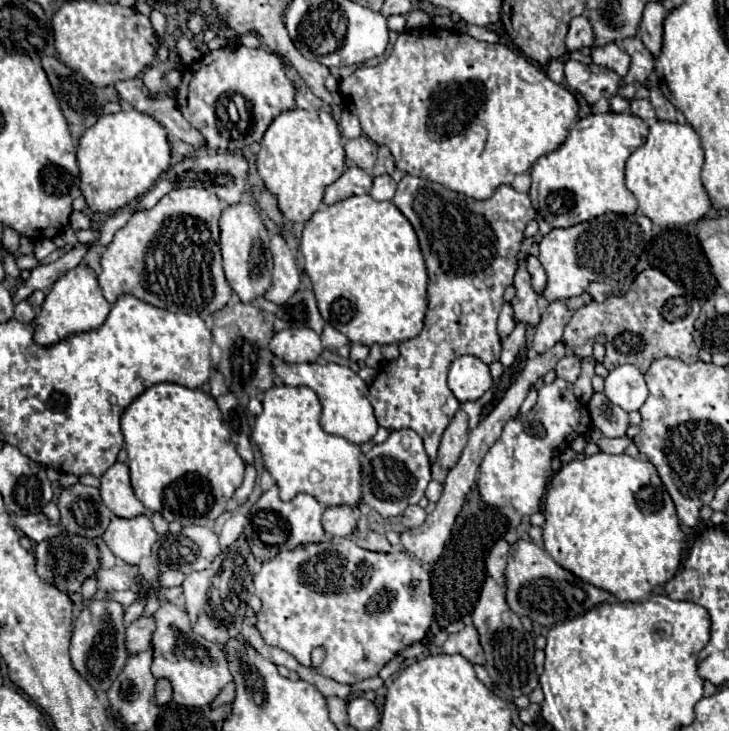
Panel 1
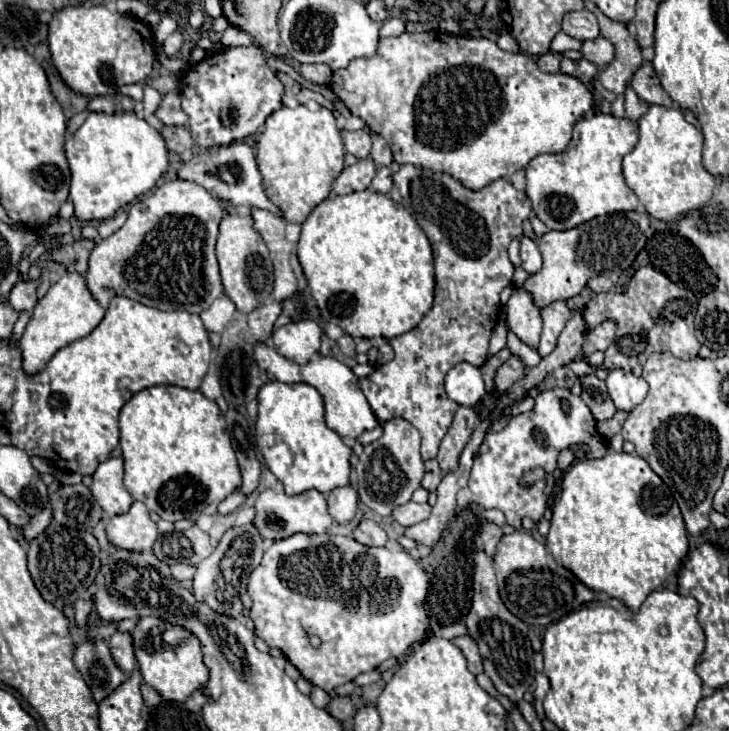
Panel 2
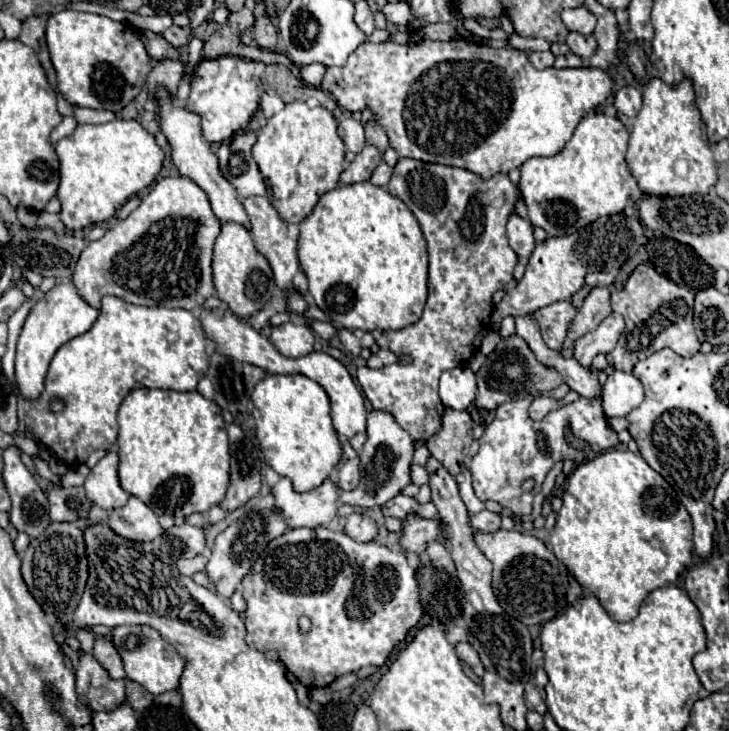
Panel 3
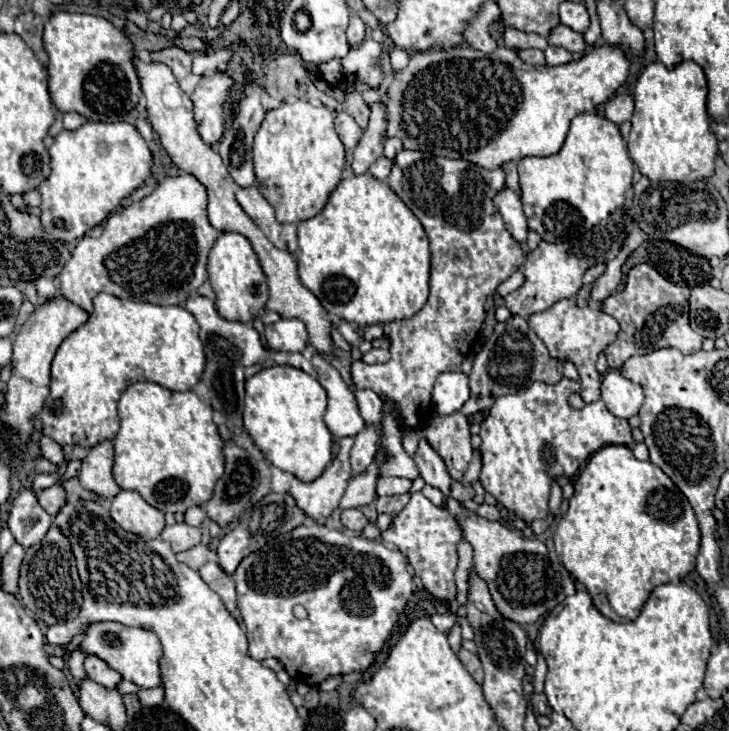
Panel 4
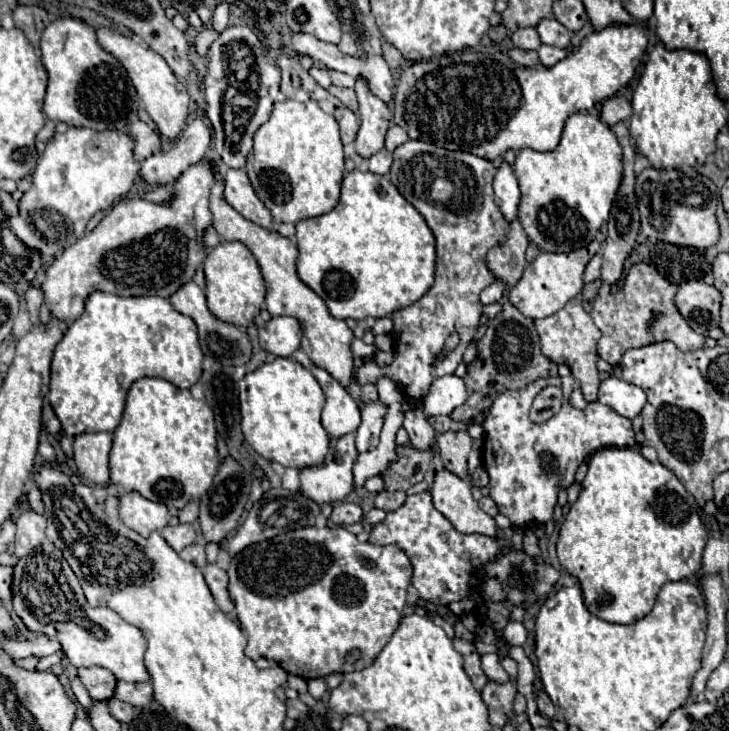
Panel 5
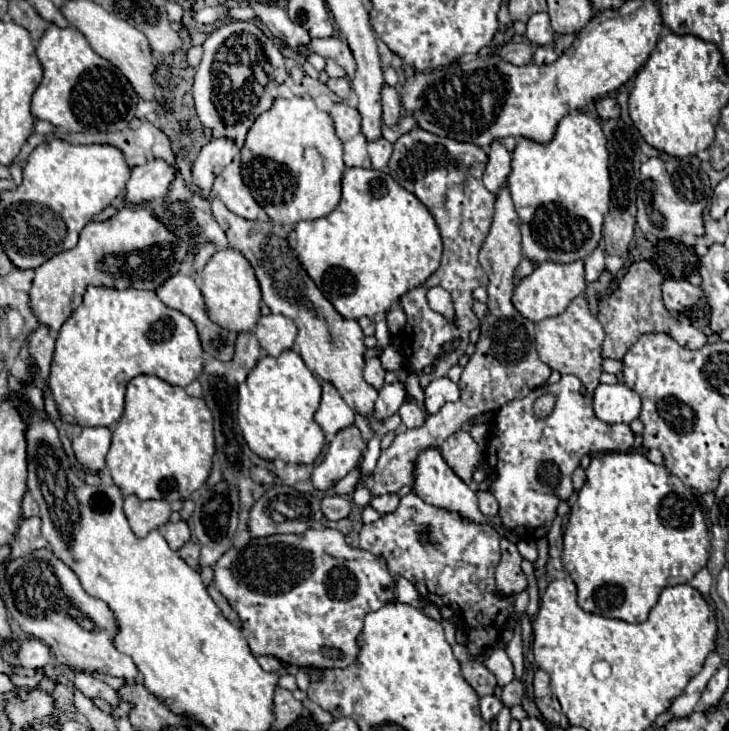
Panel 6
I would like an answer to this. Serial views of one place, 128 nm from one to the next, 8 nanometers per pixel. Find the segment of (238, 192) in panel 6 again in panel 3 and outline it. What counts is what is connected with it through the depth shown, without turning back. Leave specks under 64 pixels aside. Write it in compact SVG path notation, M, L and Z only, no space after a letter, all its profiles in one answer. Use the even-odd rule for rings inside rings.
M252 196L248 200L242 200L242 206L244 206L244 210L246 210L248 218L250 218L254 244L268 258L268 262L270 262L270 266L274 270L276 286L280 290L290 290L294 286L292 284L292 278L298 272L298 256L296 256L296 240L288 238L288 234L286 234L286 222L278 216L276 208L272 206L272 202L268 198Z

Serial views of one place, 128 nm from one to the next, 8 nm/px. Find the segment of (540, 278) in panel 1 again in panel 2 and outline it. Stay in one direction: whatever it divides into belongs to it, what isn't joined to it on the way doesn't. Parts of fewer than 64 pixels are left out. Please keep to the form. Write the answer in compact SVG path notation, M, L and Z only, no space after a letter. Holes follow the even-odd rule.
M524 236L524 240L522 240L520 258L522 258L522 268L524 268L530 276L536 274L536 272L540 272L540 268L542 268L542 258L540 258L538 246L536 246L536 242L532 242L532 240L526 238L526 236Z

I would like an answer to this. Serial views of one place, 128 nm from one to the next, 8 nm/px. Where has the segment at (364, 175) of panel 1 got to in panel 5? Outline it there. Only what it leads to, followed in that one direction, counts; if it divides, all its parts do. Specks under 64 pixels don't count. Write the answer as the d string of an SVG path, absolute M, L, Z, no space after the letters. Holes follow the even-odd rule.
M356 80L354 90L358 94L360 118L362 118L362 126L354 144L356 152L362 158L370 158L384 148L384 138L392 120L392 110L386 106L386 102L382 102L368 90L364 80Z

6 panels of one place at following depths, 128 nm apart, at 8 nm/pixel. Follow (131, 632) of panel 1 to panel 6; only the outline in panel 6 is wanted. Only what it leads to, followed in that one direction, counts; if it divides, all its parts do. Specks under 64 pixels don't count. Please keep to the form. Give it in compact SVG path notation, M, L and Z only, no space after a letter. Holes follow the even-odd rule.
M76 672L76 678L74 678L74 686L84 692L86 696L92 696L92 698L104 698L110 706L116 706L120 696L114 688L110 688L106 682L94 678L90 672Z

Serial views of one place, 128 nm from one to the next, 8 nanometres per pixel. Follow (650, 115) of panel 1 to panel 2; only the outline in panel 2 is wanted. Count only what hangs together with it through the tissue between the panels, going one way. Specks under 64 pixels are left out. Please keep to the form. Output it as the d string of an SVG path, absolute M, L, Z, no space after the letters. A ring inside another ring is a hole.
M630 86L626 88L624 96L626 96L626 102L624 102L624 106L626 106L626 118L628 120L640 120L648 112L650 104L644 102L644 100L640 100Z

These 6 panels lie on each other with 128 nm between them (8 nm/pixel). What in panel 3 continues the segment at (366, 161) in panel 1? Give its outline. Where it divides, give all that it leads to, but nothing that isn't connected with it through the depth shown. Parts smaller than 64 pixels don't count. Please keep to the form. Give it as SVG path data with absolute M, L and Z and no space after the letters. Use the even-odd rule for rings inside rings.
M344 118L344 120L340 120L340 124L338 124L338 134L340 134L340 138L344 140L346 148L348 148L350 152L354 152L354 154L358 154L358 152L366 146L364 128L362 128L362 124L360 124L358 120L354 120L354 118Z

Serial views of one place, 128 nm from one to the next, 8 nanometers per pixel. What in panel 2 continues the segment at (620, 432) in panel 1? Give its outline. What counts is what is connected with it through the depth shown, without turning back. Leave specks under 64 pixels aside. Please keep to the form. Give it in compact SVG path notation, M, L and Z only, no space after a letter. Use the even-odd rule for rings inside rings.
M582 376L582 400L584 404L590 408L592 416L598 422L610 420L616 414L616 406L610 400L608 392L606 392L606 384L602 380L598 380L596 376Z

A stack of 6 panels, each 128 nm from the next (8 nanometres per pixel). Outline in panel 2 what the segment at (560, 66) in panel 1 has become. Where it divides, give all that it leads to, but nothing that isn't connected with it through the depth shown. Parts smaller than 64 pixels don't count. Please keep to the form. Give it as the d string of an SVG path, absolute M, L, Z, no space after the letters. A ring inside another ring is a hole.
M548 52L548 54L538 56L538 68L542 72L548 72L548 74L560 72L560 56L554 54L554 52Z

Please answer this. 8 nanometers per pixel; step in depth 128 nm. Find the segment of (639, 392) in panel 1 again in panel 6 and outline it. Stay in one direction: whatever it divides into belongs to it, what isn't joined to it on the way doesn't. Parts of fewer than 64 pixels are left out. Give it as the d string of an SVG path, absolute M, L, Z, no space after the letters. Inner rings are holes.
M620 382L600 384L594 392L594 412L608 424L630 424L640 414L640 396Z

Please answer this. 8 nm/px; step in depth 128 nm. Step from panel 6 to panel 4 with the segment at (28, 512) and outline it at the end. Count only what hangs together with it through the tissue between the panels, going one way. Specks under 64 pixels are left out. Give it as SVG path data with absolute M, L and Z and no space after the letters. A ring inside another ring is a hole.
M52 486L52 488L46 488L46 490L38 492L38 500L40 500L42 508L54 518L54 516L58 516L62 506L66 504L68 494L66 494L66 490L62 486Z

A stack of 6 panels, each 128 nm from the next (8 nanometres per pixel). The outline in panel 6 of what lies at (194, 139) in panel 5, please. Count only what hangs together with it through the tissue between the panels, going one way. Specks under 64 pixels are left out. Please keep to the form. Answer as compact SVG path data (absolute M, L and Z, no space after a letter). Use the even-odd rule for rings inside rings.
M162 158L136 166L132 168L132 176L126 184L126 200L130 204L160 200L168 194L168 188L174 178L176 178L174 166Z

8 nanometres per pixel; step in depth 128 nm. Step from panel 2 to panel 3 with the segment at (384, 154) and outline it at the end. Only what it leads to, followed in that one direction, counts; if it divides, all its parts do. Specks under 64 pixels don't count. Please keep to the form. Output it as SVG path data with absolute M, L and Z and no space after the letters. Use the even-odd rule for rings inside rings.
M368 122L368 124L364 126L364 130L366 130L366 140L368 140L368 144L376 146L376 148L380 150L380 154L384 154L384 152L390 148L388 136L386 136L386 132L380 128L380 124Z

